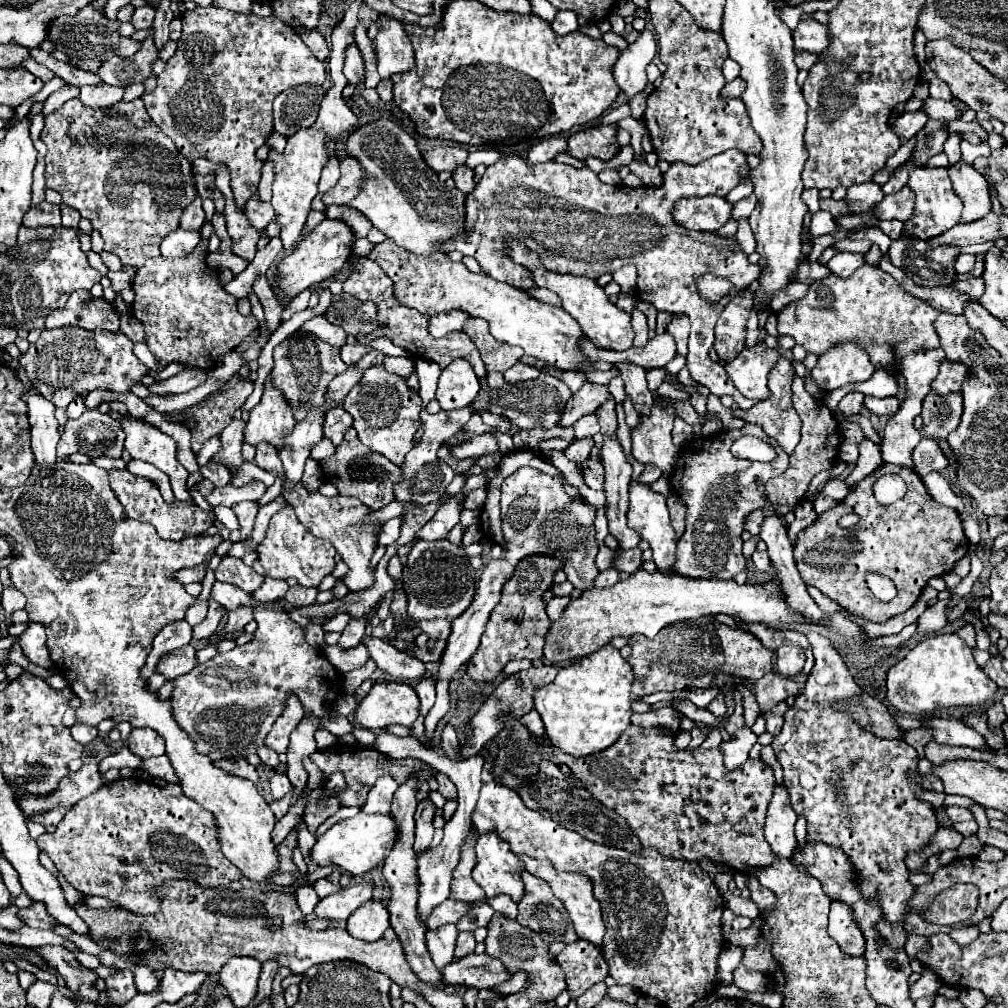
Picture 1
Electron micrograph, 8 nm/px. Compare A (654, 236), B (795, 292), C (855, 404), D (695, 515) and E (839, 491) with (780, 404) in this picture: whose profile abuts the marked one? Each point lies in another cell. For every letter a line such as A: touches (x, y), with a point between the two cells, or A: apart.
A: touches (749, 408)
B: apart
C: apart
D: touches (769, 435)
E: apart

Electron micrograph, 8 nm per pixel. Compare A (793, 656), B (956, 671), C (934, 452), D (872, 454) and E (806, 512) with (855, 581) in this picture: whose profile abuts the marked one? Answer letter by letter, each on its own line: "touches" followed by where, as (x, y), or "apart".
A: apart
B: apart
C: touches (917, 474)
D: touches (869, 474)
E: touches (804, 528)

